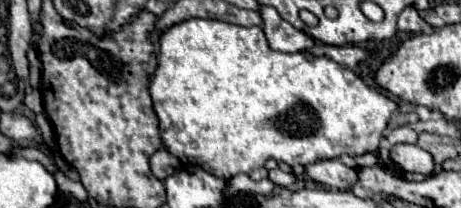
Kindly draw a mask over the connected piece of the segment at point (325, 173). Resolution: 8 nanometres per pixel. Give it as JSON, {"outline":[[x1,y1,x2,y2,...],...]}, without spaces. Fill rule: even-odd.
{"outline":[[328,159,320,163,312,163,306,167,306,173,316,181,330,189,348,189,358,181,358,173,338,159]]}

